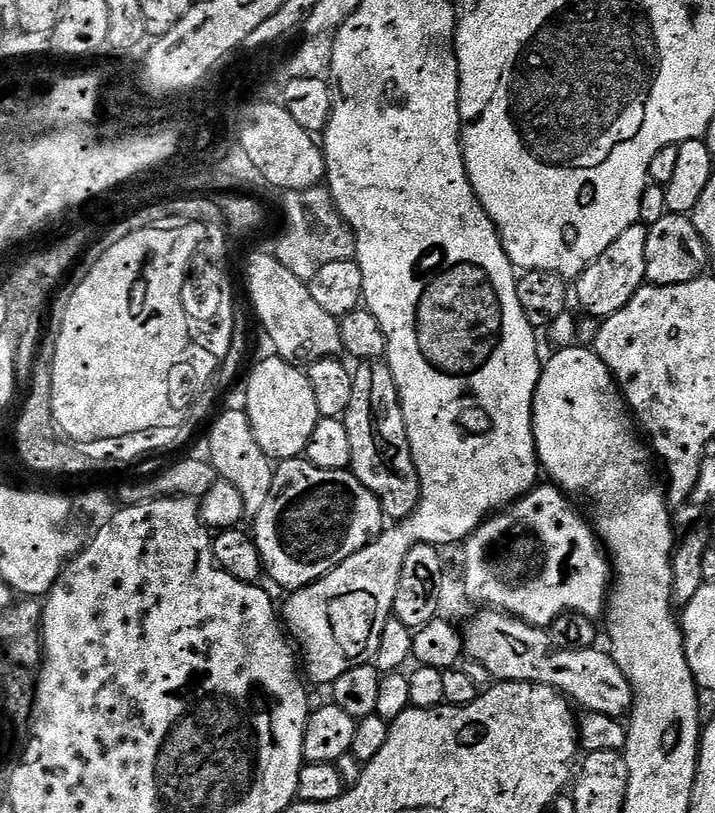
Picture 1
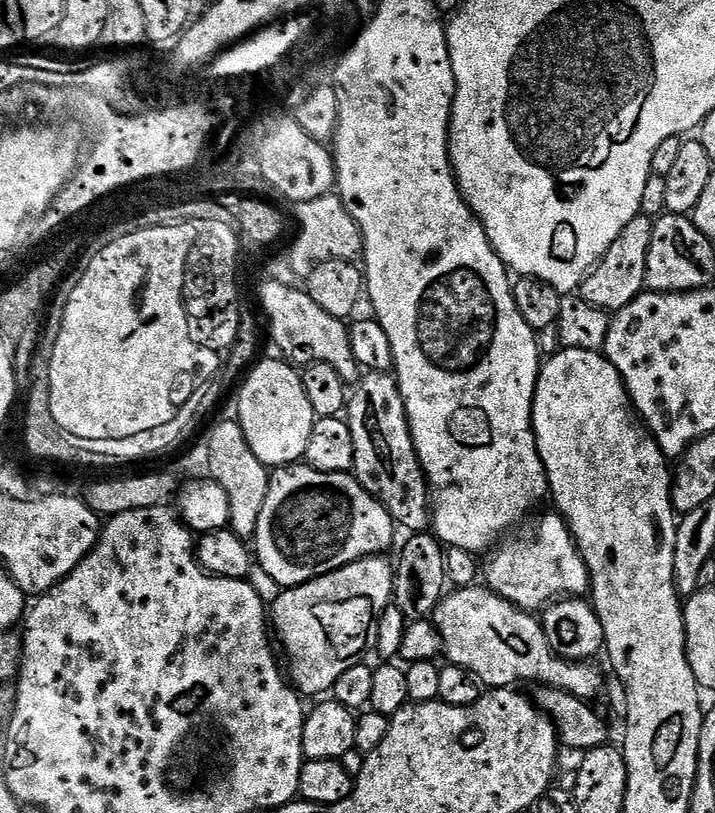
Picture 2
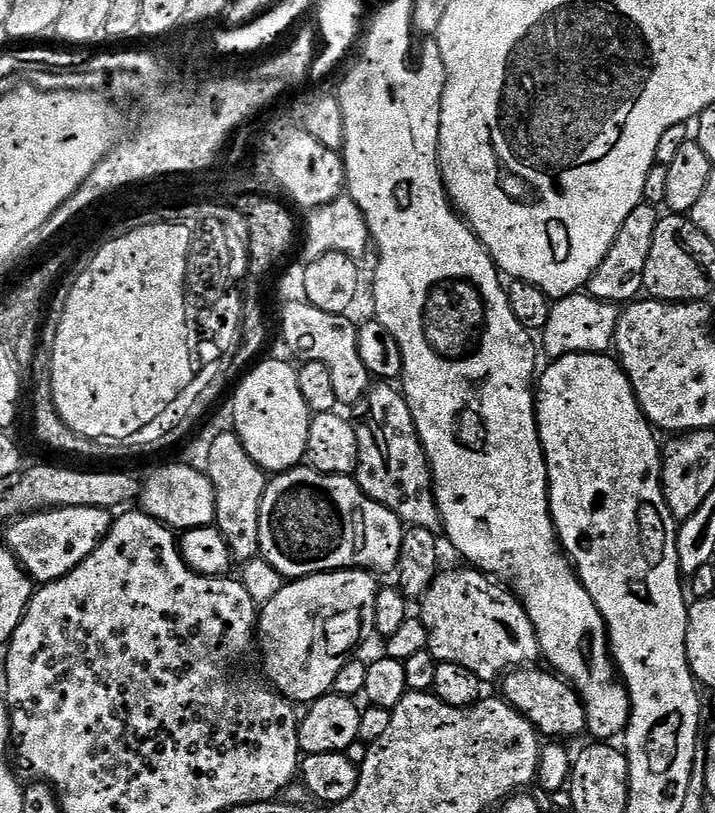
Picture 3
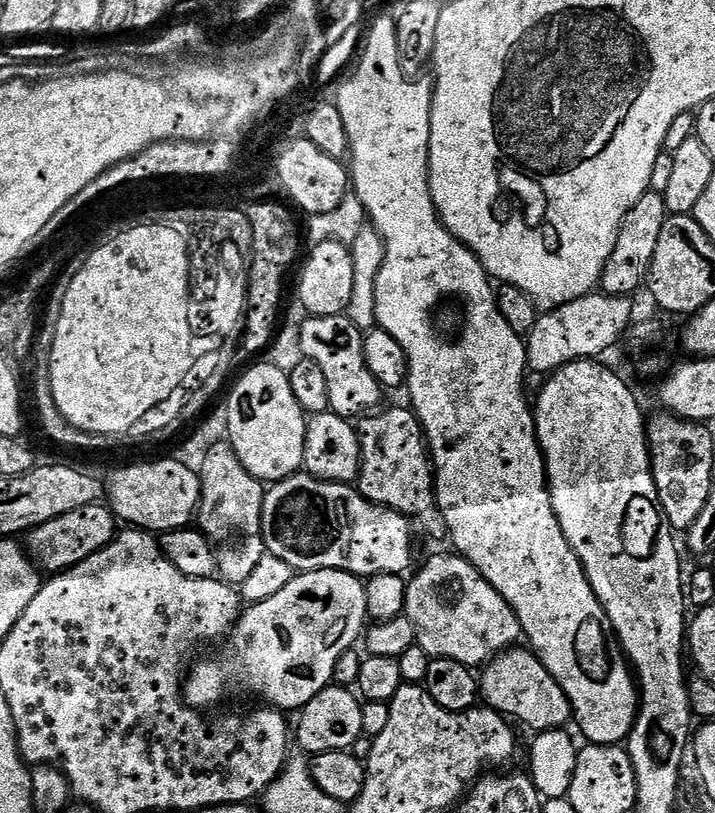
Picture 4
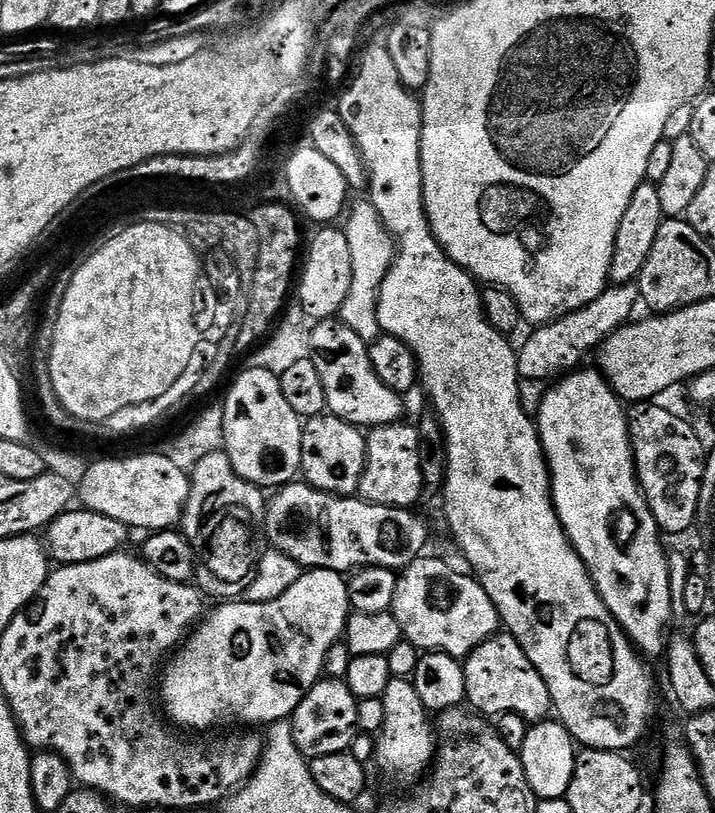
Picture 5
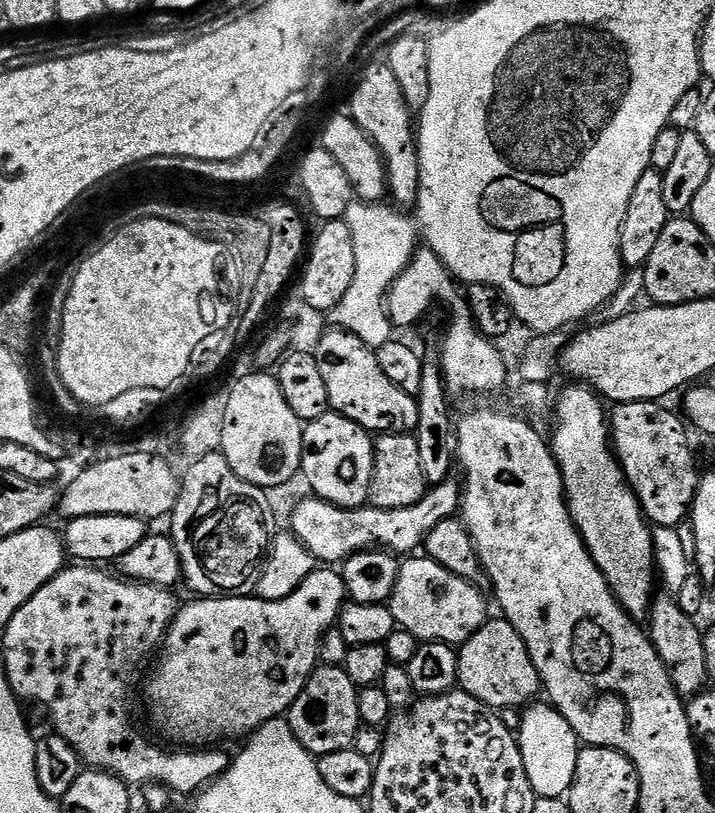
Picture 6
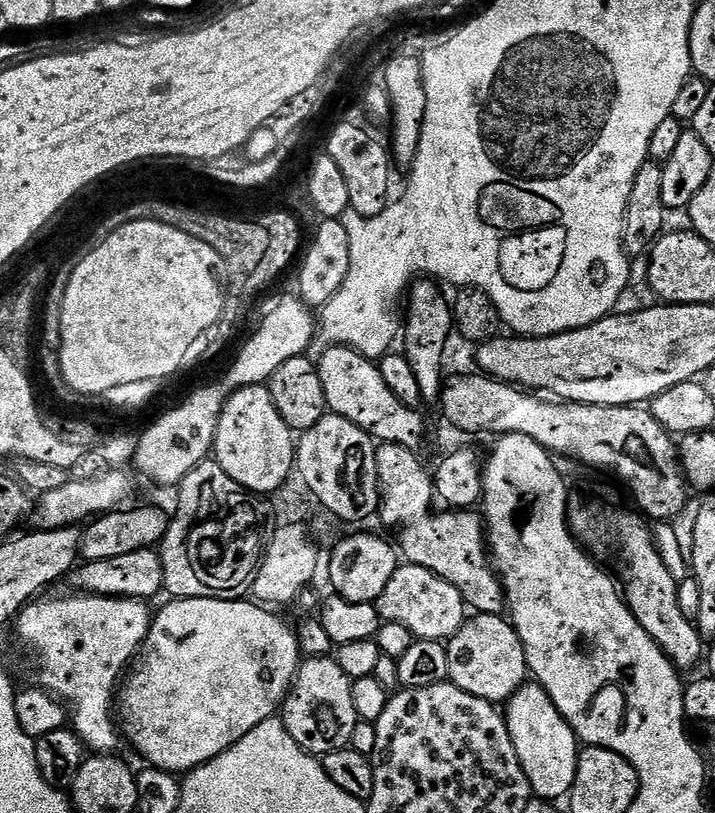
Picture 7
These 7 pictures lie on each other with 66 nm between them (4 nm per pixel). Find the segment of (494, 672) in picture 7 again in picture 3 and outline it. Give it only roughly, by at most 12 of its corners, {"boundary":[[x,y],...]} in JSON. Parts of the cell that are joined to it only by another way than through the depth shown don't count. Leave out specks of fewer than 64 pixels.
{"boundary":[[511,669],[502,699],[541,737],[568,742],[588,723],[555,671]]}

